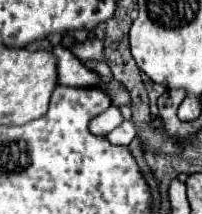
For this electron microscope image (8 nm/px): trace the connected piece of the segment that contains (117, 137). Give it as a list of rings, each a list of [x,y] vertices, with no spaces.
[[[124,120],[118,128],[114,128],[114,130],[106,136],[106,140],[112,142],[112,144],[128,146],[128,144],[134,140],[134,136],[136,136],[136,128],[134,128],[134,124],[128,122],[128,120]]]

